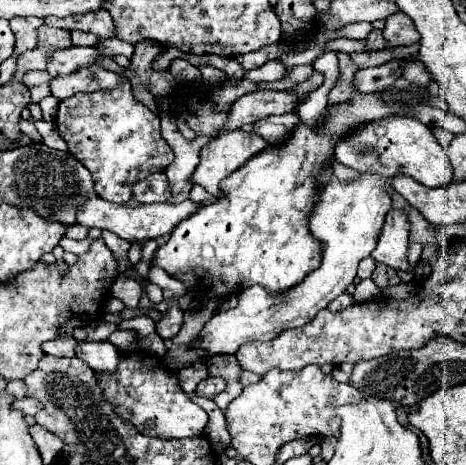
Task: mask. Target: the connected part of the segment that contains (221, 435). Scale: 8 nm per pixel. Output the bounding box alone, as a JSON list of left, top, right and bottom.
[189,393,231,445]

